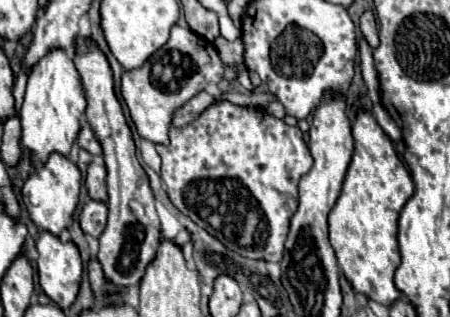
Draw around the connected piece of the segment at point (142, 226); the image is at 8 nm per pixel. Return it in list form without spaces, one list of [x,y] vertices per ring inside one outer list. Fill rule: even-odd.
[[[77,35],[73,63],[81,75],[81,81],[87,93],[87,111],[85,111],[87,121],[103,149],[103,161],[107,167],[105,181],[107,181],[107,193],[109,193],[107,205],[99,201],[87,201],[87,205],[83,207],[79,215],[79,225],[85,235],[91,235],[91,237],[101,235],[97,261],[101,263],[105,281],[115,287],[139,285],[147,265],[155,259],[157,247],[161,243],[155,199],[147,181],[147,173],[135,157],[135,143],[131,137],[131,129],[125,121],[121,103],[115,97],[113,71],[107,57],[103,55],[99,45],[91,37]],[[107,207],[109,207],[109,221],[107,221]]]

